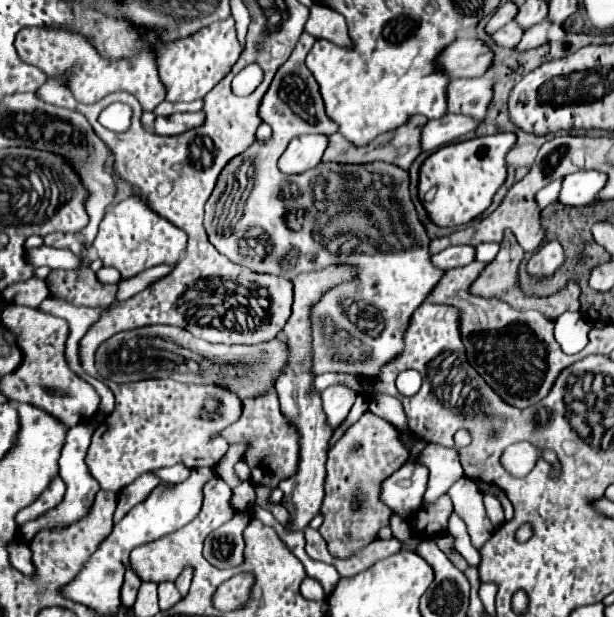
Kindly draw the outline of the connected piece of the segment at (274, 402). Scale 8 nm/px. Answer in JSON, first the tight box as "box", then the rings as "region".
{"box":[222,388,300,488],"region":[[[268,388],[262,396],[246,398],[244,412],[236,424],[226,428],[222,436],[228,440],[228,444],[246,444],[246,450],[242,454],[242,460],[250,466],[250,482],[254,486],[270,486],[276,488],[280,480],[290,478],[298,470],[300,460],[300,434],[298,430],[286,420],[286,416],[280,410],[276,388]]]}

